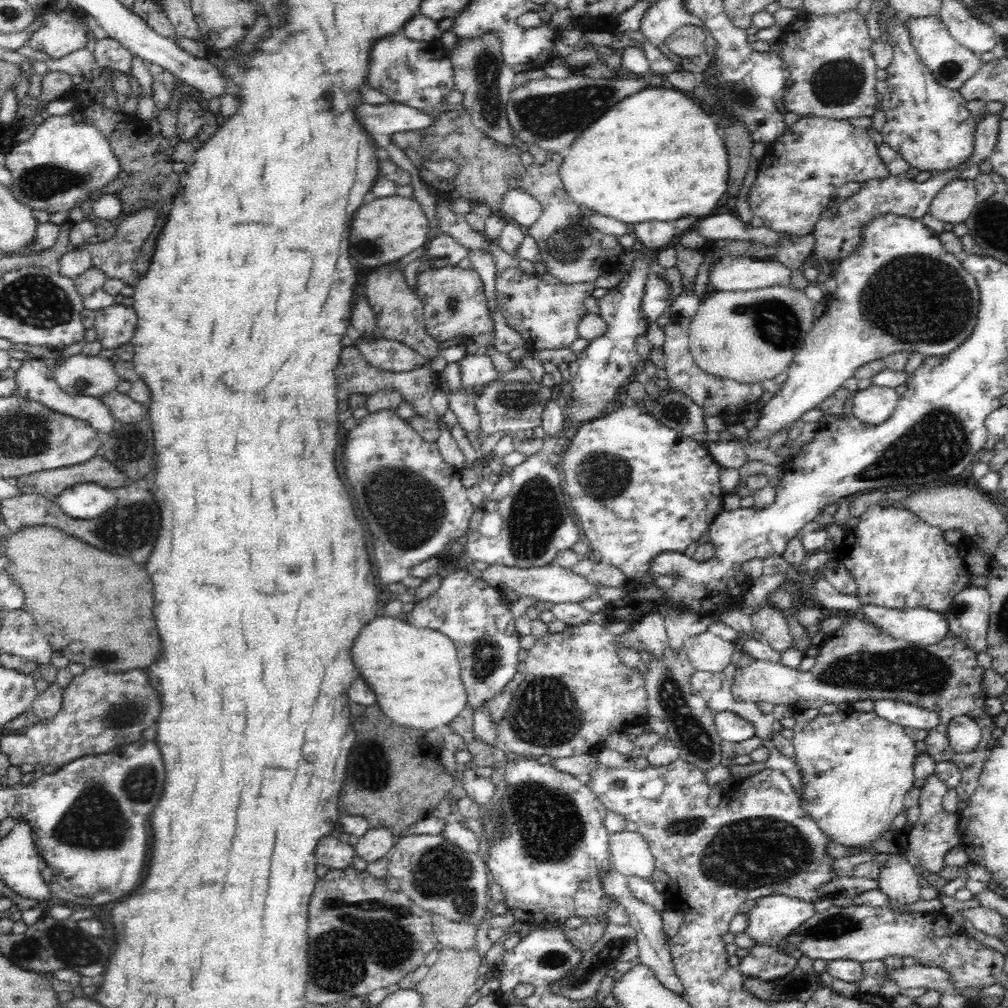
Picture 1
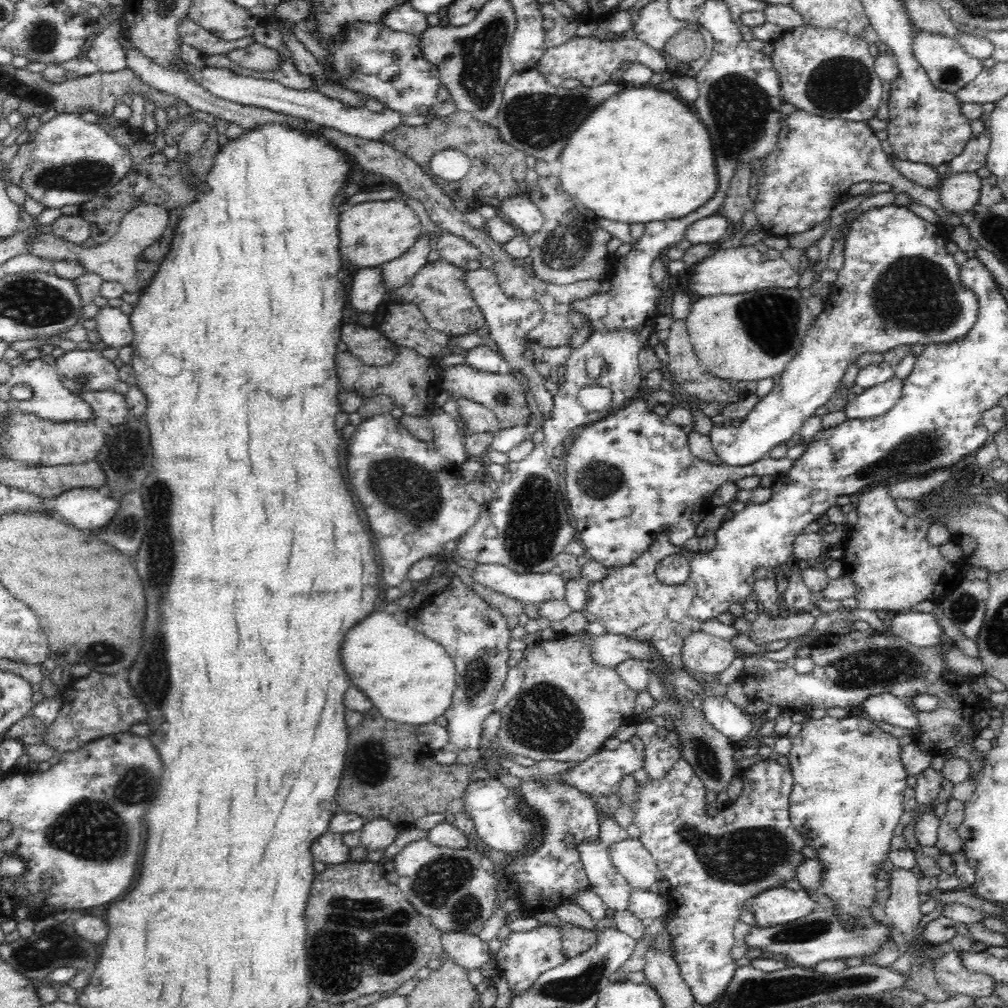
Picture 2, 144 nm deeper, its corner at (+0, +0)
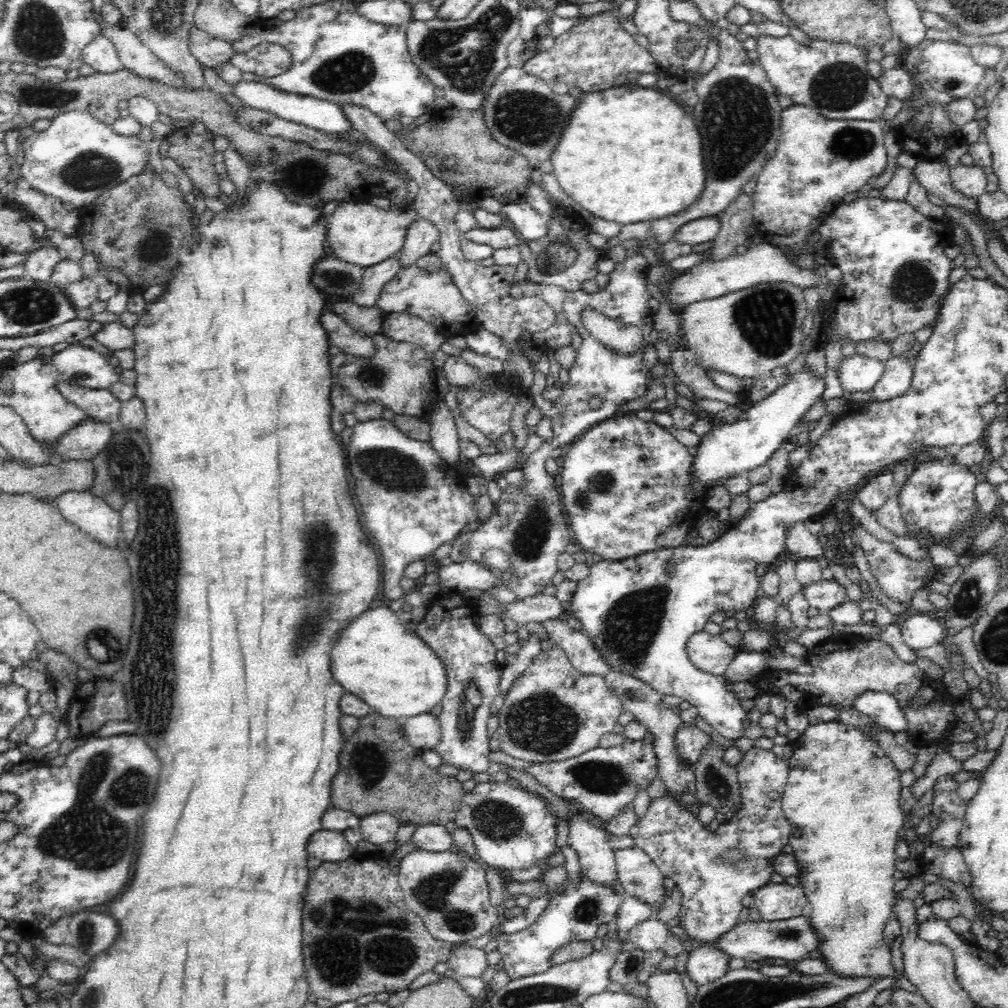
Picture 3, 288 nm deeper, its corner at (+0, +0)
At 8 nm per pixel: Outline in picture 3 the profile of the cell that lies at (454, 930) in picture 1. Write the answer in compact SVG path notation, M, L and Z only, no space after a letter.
M470 946L454 948L450 952L448 968L454 970L458 978L482 978L488 968L488 954Z

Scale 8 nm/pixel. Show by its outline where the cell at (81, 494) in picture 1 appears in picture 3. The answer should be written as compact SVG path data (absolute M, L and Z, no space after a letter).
M66 492L52 504L62 512L66 522L78 526L78 530L104 546L118 546L118 534L122 534L122 530L118 530L118 526L122 526L122 512L110 508L102 498L90 492Z

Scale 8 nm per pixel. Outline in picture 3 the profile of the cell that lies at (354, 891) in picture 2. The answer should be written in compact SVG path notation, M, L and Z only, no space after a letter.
M356 856L346 862L322 862L316 870L312 870L302 926L306 982L312 990L310 994L314 994L318 1000L330 1000L334 1006L356 1002L362 996L378 996L380 992L388 992L392 996L406 990L420 974L434 972L438 964L448 964L452 952L452 944L434 940L428 934L424 920L406 908L398 874L390 870L386 856L382 860L360 860Z

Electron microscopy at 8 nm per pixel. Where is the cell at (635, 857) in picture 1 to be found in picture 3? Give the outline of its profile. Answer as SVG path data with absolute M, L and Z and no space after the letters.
M638 846L616 850L616 870L624 894L640 898L646 904L652 904L656 912L660 900L666 898L666 876L660 872L654 860Z

